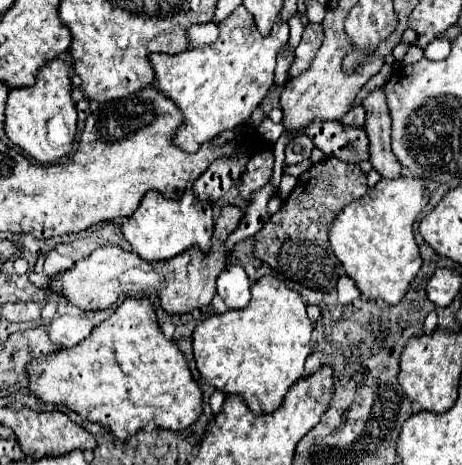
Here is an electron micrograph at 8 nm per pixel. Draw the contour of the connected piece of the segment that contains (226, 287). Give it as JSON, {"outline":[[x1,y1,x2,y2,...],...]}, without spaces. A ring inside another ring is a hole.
{"outline":[[227,265,217,277,217,293,229,309,245,309,251,299,251,283,241,265]]}

